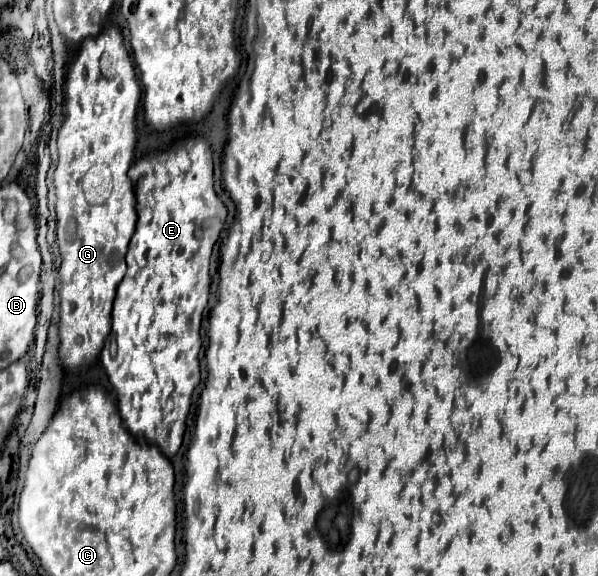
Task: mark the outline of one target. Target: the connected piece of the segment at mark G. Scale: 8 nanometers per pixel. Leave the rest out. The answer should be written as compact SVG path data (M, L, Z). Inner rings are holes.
M105 26L99 36L85 40L77 48L75 60L67 68L65 80L65 122L57 136L59 162L55 168L55 192L57 192L57 244L61 252L61 320L59 320L59 354L67 368L79 368L97 358L103 348L103 340L111 330L111 306L115 290L125 276L125 252L137 224L137 198L133 184L127 178L127 170L133 162L137 146L137 106L139 86L127 48L123 46L123 34L117 26ZM105 164L111 172L111 192L101 202L89 202L83 192L83 176L93 168Z

